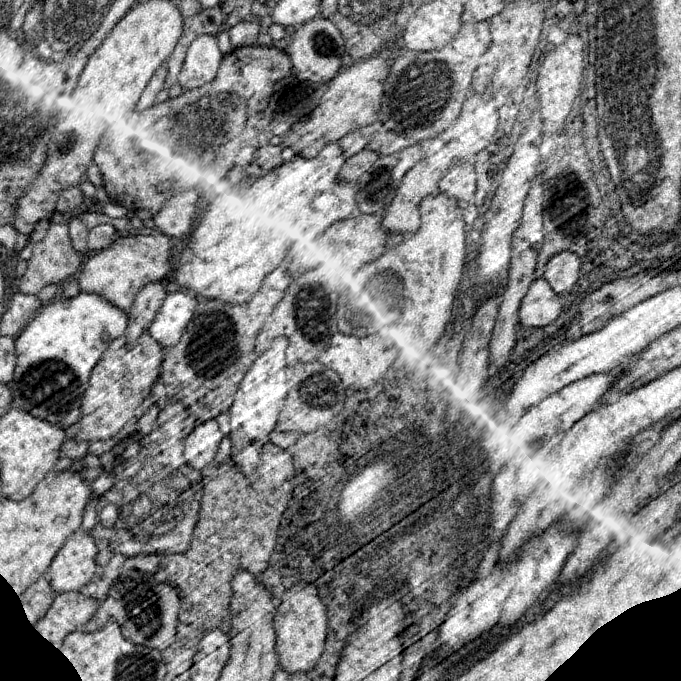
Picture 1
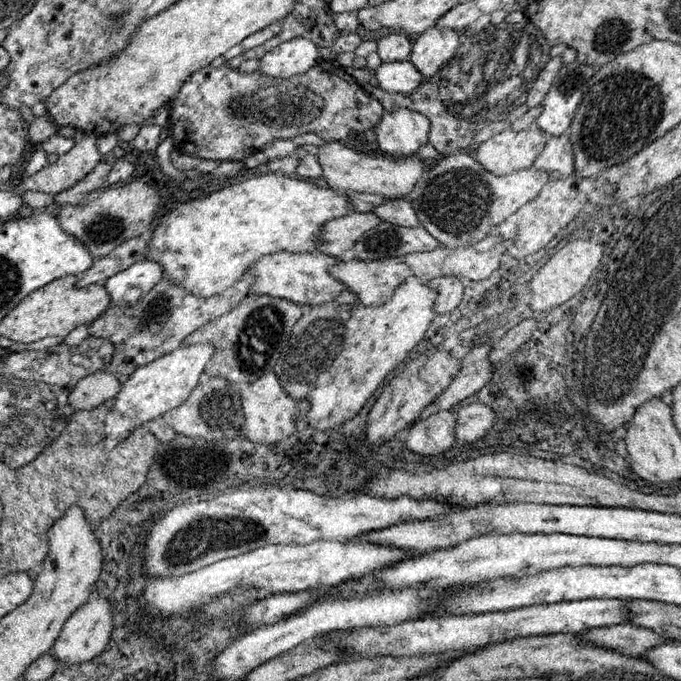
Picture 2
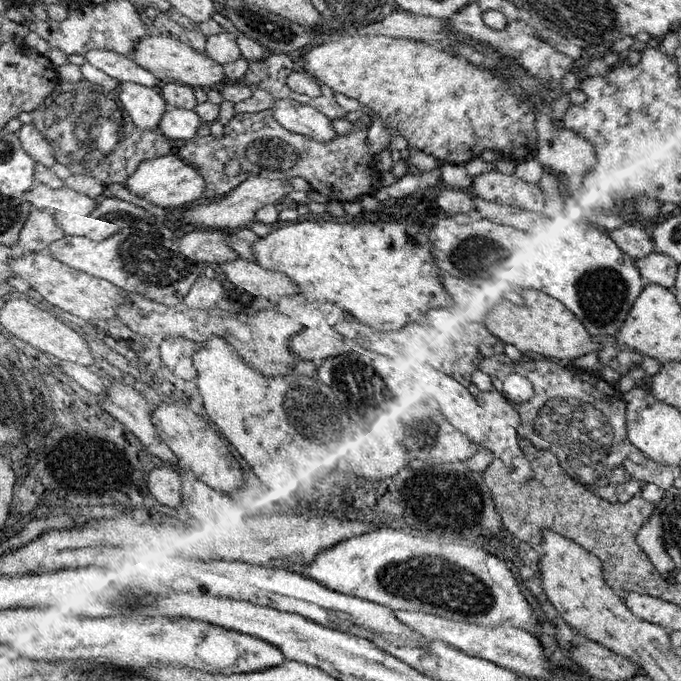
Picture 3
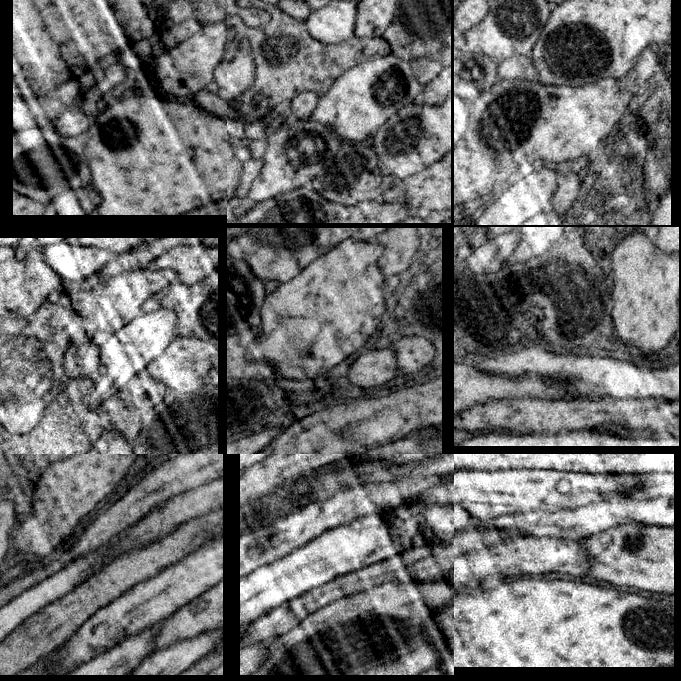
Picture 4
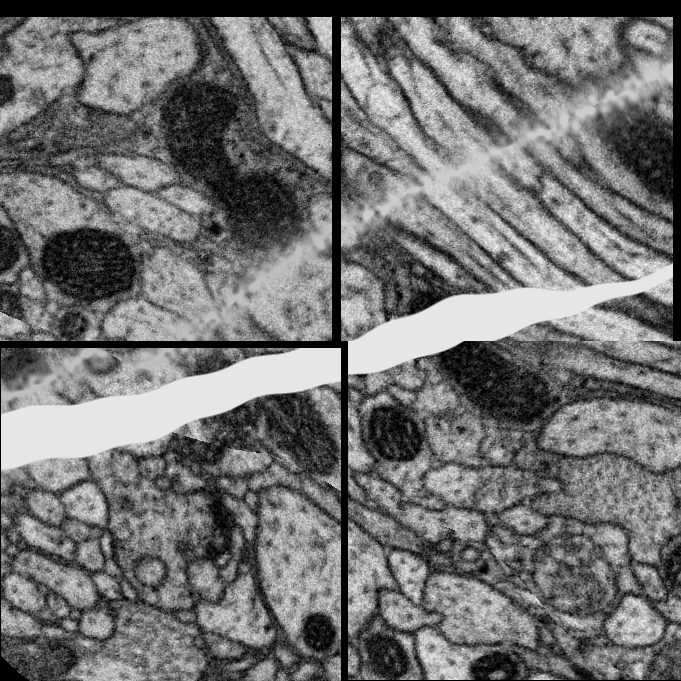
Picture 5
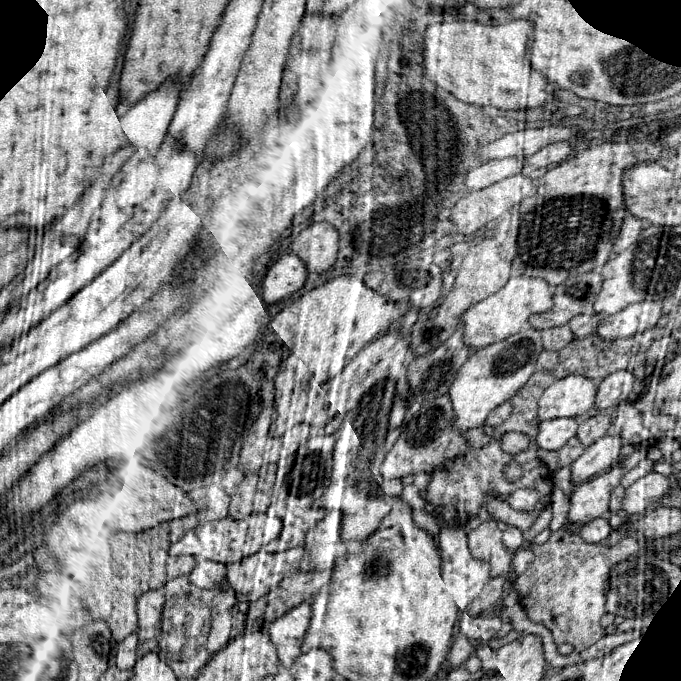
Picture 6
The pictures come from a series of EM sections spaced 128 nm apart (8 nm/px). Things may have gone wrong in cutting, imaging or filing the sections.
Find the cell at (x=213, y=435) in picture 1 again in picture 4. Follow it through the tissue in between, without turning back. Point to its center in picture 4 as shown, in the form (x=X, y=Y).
(x=80, y=360)

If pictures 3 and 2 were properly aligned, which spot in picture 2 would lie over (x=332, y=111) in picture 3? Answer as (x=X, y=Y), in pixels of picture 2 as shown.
(x=238, y=60)

